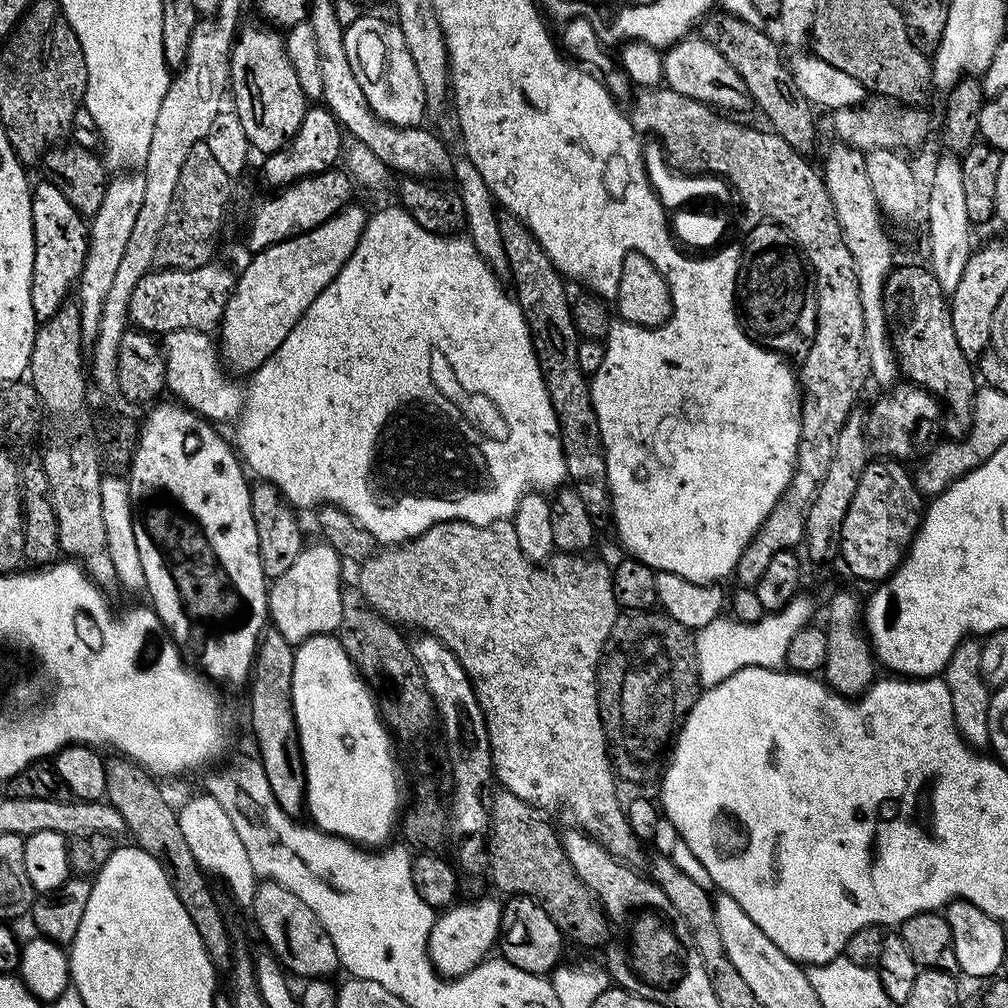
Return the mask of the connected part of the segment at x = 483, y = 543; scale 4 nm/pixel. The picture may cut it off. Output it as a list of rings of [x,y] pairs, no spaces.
[[[511,519],[499,520],[493,524],[471,524],[465,520],[443,520],[441,524],[430,526],[421,536],[413,540],[405,540],[403,544],[384,546],[375,556],[363,561],[360,565],[358,583],[366,602],[379,615],[397,626],[416,628],[421,633],[438,638],[462,662],[466,674],[476,687],[476,696],[480,699],[480,708],[484,712],[484,721],[488,723],[488,741],[492,747],[492,771],[495,779],[500,779],[499,787],[516,795],[524,803],[537,810],[545,808],[548,812],[556,812],[561,808],[569,816],[571,823],[580,831],[594,838],[611,856],[623,860],[629,866],[639,865],[641,841],[630,830],[630,822],[625,805],[620,804],[620,792],[616,789],[618,777],[612,766],[612,758],[608,754],[608,739],[600,717],[600,698],[598,691],[598,669],[605,655],[604,647],[609,647],[612,639],[612,627],[618,615],[614,590],[612,589],[612,568],[602,561],[595,560],[592,554],[566,552],[556,554],[547,561],[546,566],[537,566],[522,554],[518,544],[515,523]]]

